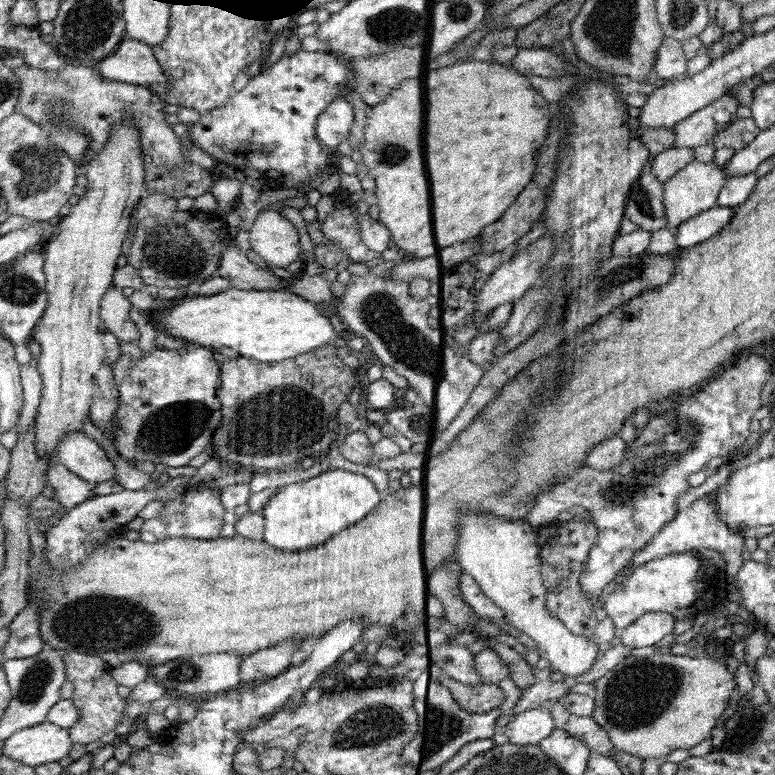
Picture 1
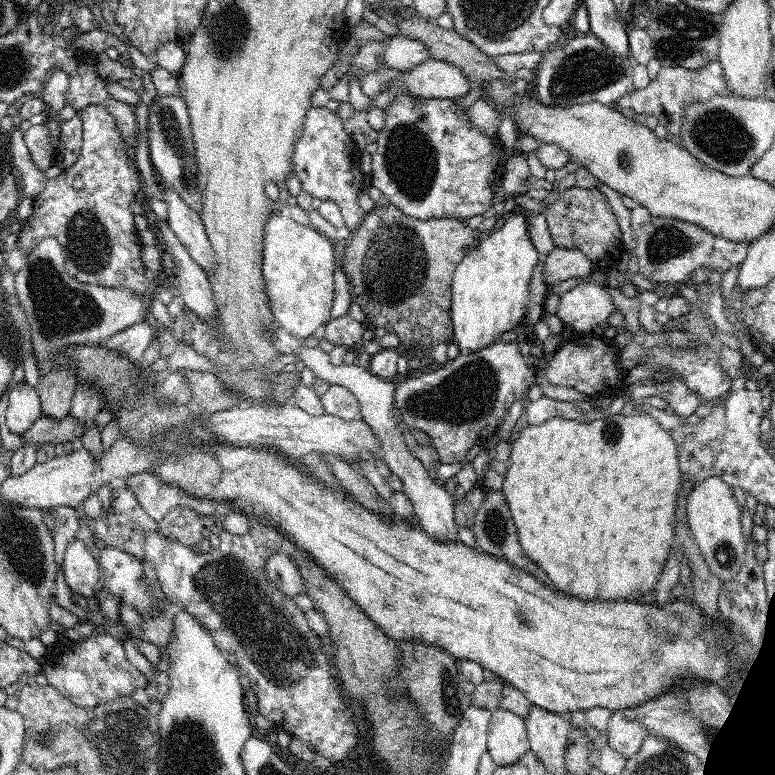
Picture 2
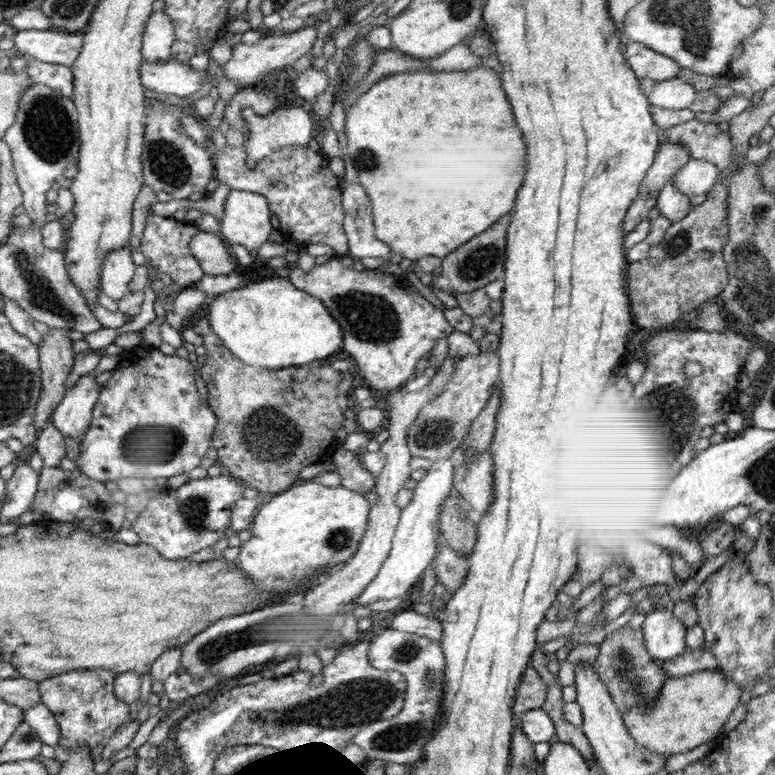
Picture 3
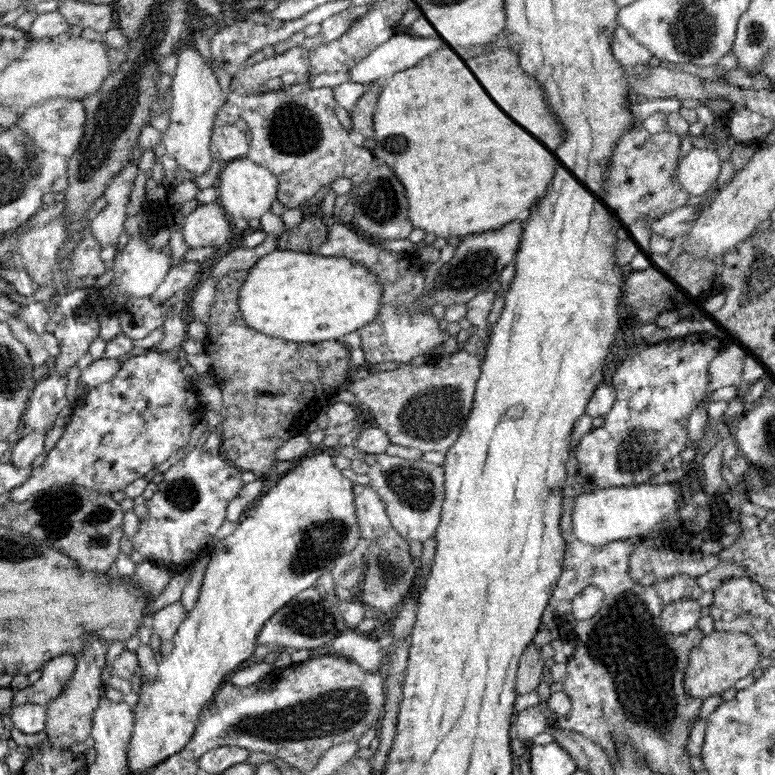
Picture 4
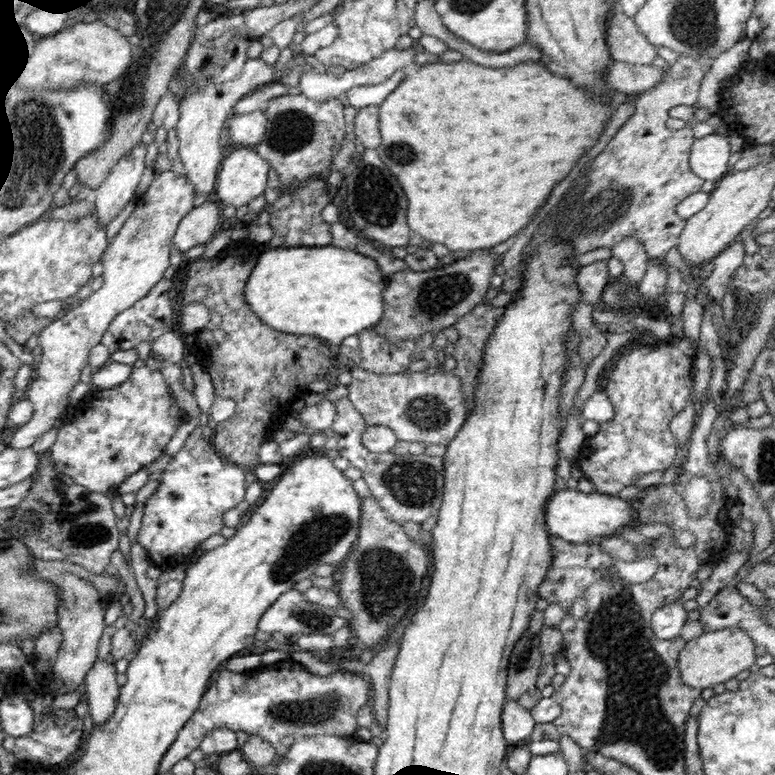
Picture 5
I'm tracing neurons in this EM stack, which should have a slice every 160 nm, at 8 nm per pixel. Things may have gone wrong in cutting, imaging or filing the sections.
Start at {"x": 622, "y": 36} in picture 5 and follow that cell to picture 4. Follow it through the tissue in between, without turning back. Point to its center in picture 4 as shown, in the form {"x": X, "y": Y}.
{"x": 626, "y": 50}

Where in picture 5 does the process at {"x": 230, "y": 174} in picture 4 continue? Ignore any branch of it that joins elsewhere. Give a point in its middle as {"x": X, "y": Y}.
{"x": 241, "y": 178}

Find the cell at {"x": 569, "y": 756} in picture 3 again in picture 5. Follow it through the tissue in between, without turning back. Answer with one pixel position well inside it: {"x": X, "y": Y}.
{"x": 549, "y": 772}

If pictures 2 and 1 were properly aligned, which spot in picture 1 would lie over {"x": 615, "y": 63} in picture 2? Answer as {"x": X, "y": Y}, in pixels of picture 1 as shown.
{"x": 7, "y": 250}

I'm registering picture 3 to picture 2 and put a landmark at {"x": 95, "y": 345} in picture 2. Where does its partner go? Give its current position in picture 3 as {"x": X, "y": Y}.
{"x": 465, "y": 665}

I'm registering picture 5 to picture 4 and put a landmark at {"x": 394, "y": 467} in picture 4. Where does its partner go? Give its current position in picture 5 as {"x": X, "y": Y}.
{"x": 394, "y": 466}

